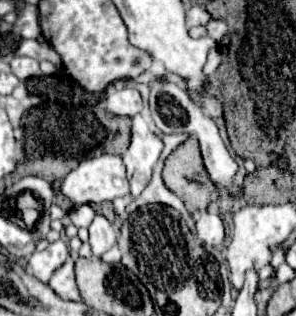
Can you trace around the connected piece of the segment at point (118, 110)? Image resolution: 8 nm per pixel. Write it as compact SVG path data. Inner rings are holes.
M121 89L109 91L105 95L105 109L113 115L127 115L133 117L141 111L141 95L137 89Z

